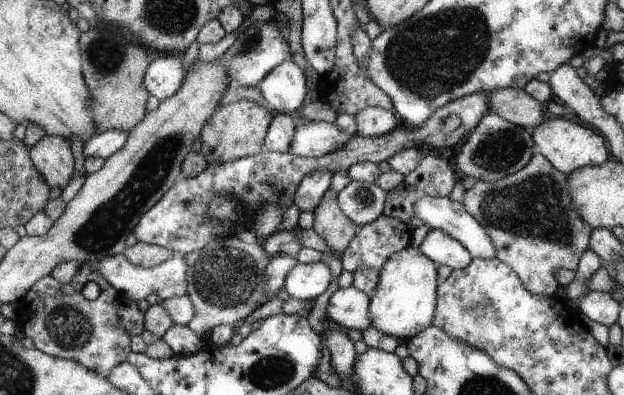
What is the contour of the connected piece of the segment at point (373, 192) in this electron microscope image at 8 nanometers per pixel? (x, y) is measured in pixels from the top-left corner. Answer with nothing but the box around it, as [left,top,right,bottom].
[338,180,385,227]

